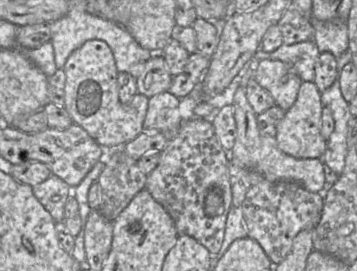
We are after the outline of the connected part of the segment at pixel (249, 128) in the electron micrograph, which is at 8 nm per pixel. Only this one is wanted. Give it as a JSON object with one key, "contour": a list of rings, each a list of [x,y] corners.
{"contour":[[[239,86],[231,105],[236,123],[235,143],[230,151],[231,162],[238,166],[256,171],[270,181],[290,181],[302,185],[311,192],[323,193],[327,187],[324,163],[319,158],[295,158],[282,152],[275,137],[264,136],[257,126],[257,114],[246,97],[246,87]]]}

